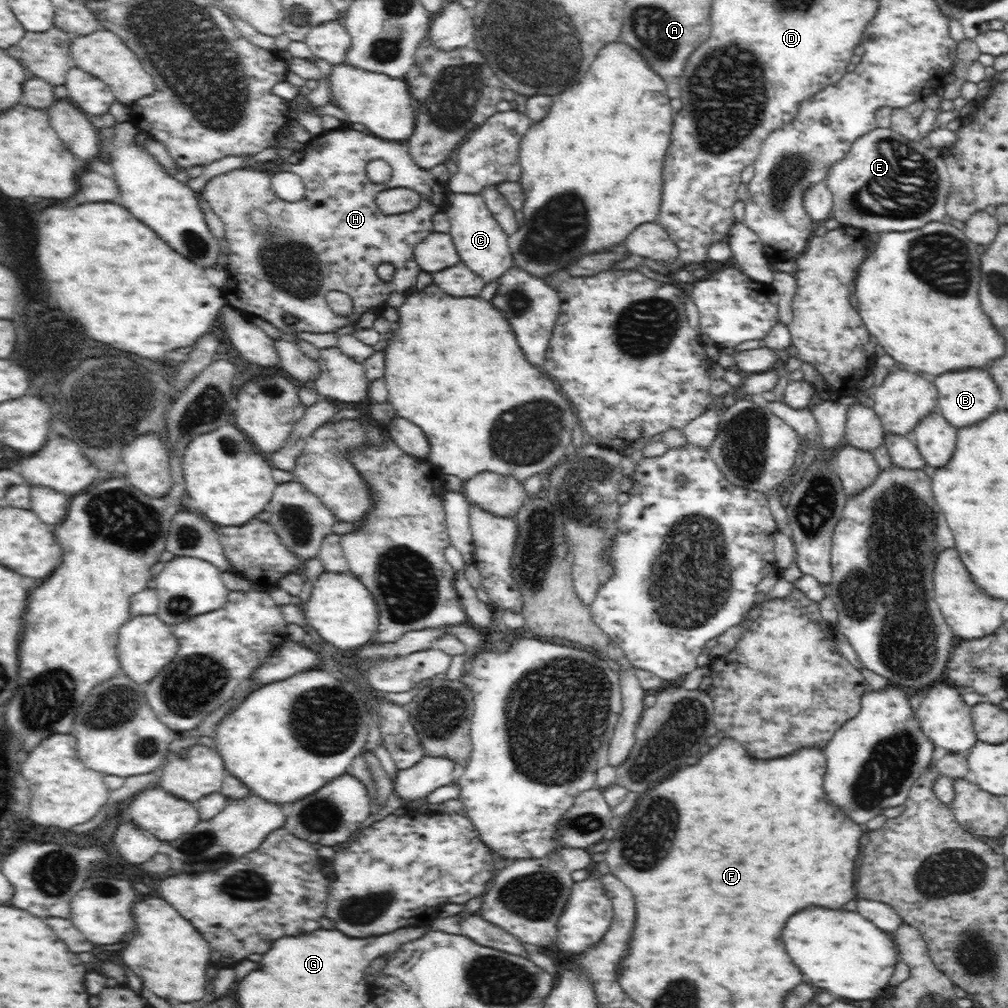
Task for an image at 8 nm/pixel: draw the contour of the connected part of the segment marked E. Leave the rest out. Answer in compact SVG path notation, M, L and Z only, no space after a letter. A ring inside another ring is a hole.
M874 127L856 139L846 156L827 168L823 183L832 193L831 217L841 224L865 231L911 231L932 221L946 221L945 202L951 189L946 159L936 147L924 147L919 141L898 134L892 127Z

